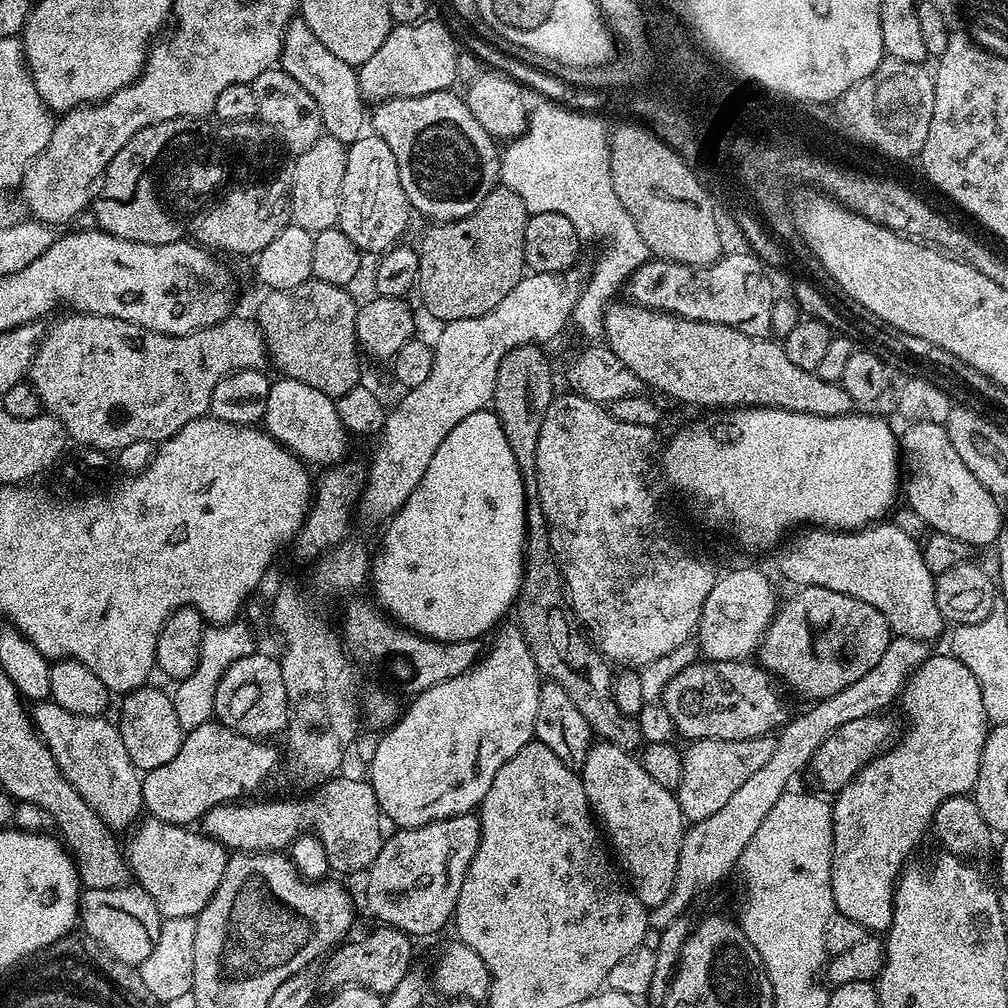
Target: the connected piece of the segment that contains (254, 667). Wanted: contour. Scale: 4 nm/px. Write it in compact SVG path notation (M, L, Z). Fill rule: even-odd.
M255 650L234 662L214 690L213 710L215 719L220 719L227 731L247 736L249 741L260 742L263 736L276 736L279 732L281 735L288 727L288 703L279 659Z

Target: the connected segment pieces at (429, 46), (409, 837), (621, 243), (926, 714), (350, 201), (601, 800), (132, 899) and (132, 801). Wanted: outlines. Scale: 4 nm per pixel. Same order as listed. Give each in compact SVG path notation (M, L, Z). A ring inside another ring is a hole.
M433 18L417 24L397 24L386 34L386 42L377 52L359 65L360 92L365 101L383 102L407 96L425 96L449 91L457 83L456 57L458 47L452 32Z
M463 812L461 816L393 833L383 841L378 856L366 871L368 908L381 925L402 930L413 938L432 936L447 924L449 927L455 917L466 870L478 850L479 815Z
M540 102L537 108L535 105L528 117L527 129L509 143L512 145L508 149L506 147L503 149L500 157L499 183L505 188L514 190L514 194L522 198L528 213L563 214L565 218L570 218L570 223L573 224L574 230L578 230L581 241L601 240L604 243L604 249L601 250L596 265L593 266L592 272L590 268L590 275L584 280L584 288L574 306L570 321L571 327L573 329L576 327L588 339L585 341L596 342L604 335L604 310L615 297L612 295L619 288L621 291L628 277L634 274L634 270L638 270L638 266L647 262L650 255L645 242L638 234L637 227L634 226L633 219L623 209L614 192L610 172L609 129L604 129L604 124L598 117L588 115L596 114L573 110L565 105L551 102Z
M945 654L945 656L929 655L928 659L922 662L922 666L915 668L908 678L908 683L904 685L903 692L898 697L898 704L904 707L904 716L908 719L908 729L905 730L900 744L898 740L887 750L881 752L875 760L865 764L861 772L845 788L841 788L839 792L835 793L834 799L831 801L832 897L836 903L835 911L841 912L843 916L852 919L853 922L858 922L858 926L862 926L872 934L887 933L892 921L892 893L896 890L896 882L900 879L901 872L904 871L909 863L908 855L915 850L916 843L923 838L924 832L926 836L929 831L934 810L938 810L938 806L942 806L942 802L946 798L966 796L975 789L978 782L978 766L982 762L982 746L986 742L990 727L986 706L982 706L982 690L978 686L978 678L974 678L974 674L970 674L970 670L966 670L966 666L962 666L962 662L951 654Z
M362 134L354 143L347 145L347 149L338 227L361 253L383 254L403 237L400 235L408 228L410 205L406 190L402 190L402 178L398 178L398 162L390 146L375 134Z
M608 741L593 743L592 748L586 754L582 779L588 806L597 818L613 855L616 854L627 874L633 878L630 880L632 890L644 907L659 906L672 891L681 842L686 831L686 821L675 793L671 789L659 786L658 782L655 782L650 774L647 774L635 755Z
M125 886L116 889L84 888L80 894L79 927L98 946L110 950L114 958L137 966L146 962L158 942L162 917L156 903L138 886Z
M51 702L37 703L30 715L36 733L52 751L58 770L65 776L66 782L82 796L87 806L94 810L94 814L107 822L114 822L117 829L127 824L135 825L141 819L145 811L142 773L134 766L134 762L130 762L122 734L113 721L111 724L104 716L70 714L70 710L62 710L62 706Z

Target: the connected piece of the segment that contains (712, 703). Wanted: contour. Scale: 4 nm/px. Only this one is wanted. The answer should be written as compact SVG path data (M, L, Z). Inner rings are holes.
M719 660L697 662L686 666L666 686L662 703L670 721L673 722L675 735L685 736L685 741L694 740L749 740L755 736L775 733L789 719L790 712L784 709L784 700L777 681L760 667L759 663L748 660Z

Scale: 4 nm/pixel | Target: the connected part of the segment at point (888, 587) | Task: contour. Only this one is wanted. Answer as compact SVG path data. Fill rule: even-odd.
M890 522L842 532L809 527L780 556L780 572L800 588L825 588L874 606L896 636L932 642L946 628L936 601L936 576L924 561L921 545Z

